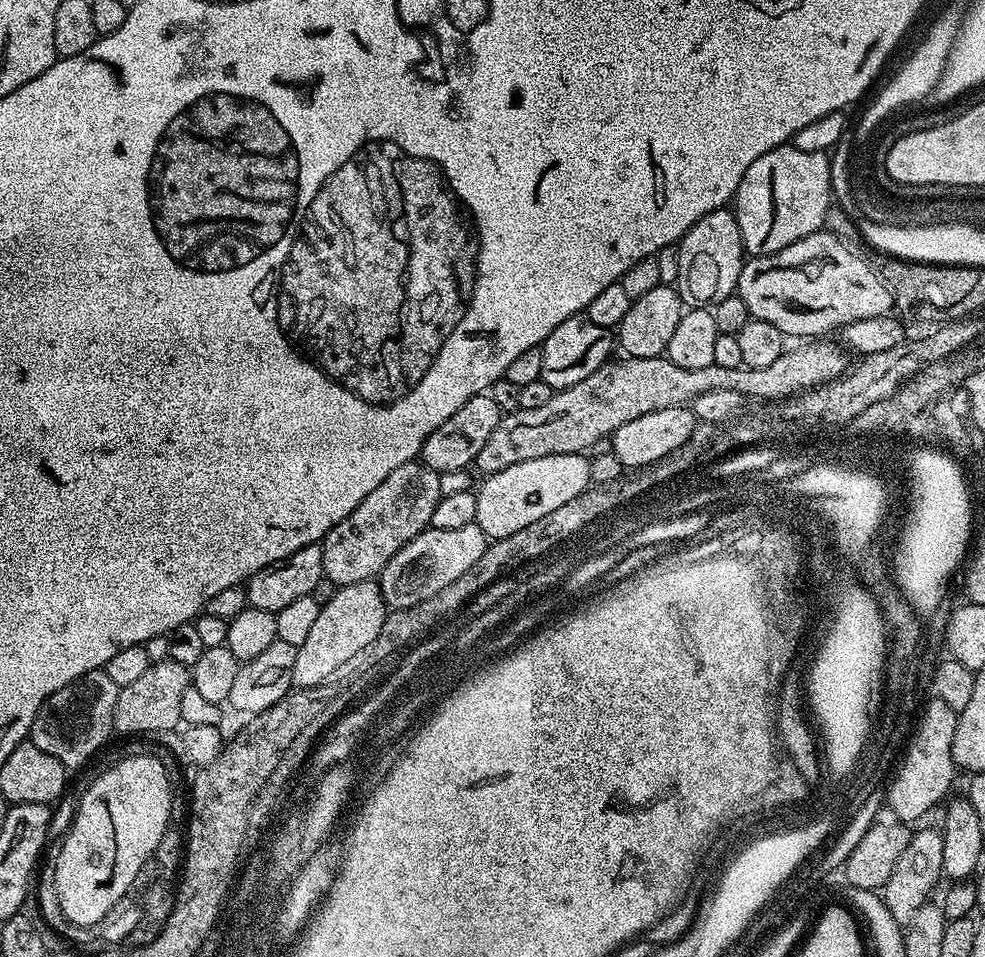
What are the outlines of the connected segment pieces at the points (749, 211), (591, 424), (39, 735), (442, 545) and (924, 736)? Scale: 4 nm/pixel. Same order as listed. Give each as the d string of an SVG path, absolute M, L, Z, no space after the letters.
M785 146L762 154L762 158L746 170L746 178L742 178L734 197L745 253L749 257L772 255L821 231L828 218L828 209L834 204L832 186L832 162L828 152Z
M804 342L800 344L801 348L789 347L780 355L778 362L770 362L770 366L761 368L727 368L711 364L702 366L702 370L686 370L686 366L670 362L667 355L613 359L594 370L590 378L582 378L582 382L574 382L574 386L553 391L546 406L538 406L534 410L519 408L517 412L501 415L498 426L494 426L494 434L490 434L486 446L478 450L475 471L480 471L481 477L487 478L507 470L509 466L518 466L518 462L530 462L530 458L587 453L591 444L598 443L603 436L604 439L611 437L618 426L626 426L626 422L634 422L634 418L642 418L642 414L654 414L654 410L691 405L702 394L710 394L710 390L738 390L738 394L746 398L752 399L753 396L756 400L772 400L768 402L787 401L808 389L841 378L837 345L820 343L824 342Z
M103 670L87 672L55 692L40 707L32 723L30 743L58 758L69 770L80 768L114 732L114 710L120 697L120 687Z
M478 525L462 526L458 530L438 530L431 526L424 529L406 546L402 546L380 571L378 583L389 609L415 608L431 601L450 582L462 578L473 568L488 549L490 537Z
M935 698L929 699L928 705L919 713L918 722L906 747L903 749L904 761L900 769L895 769L892 784L886 788L886 804L892 807L892 812L897 821L913 822L920 820L948 791L952 788L952 779L958 775L958 769L952 757L952 743L954 742L954 730L956 729L956 717L958 713L950 710L946 702Z

